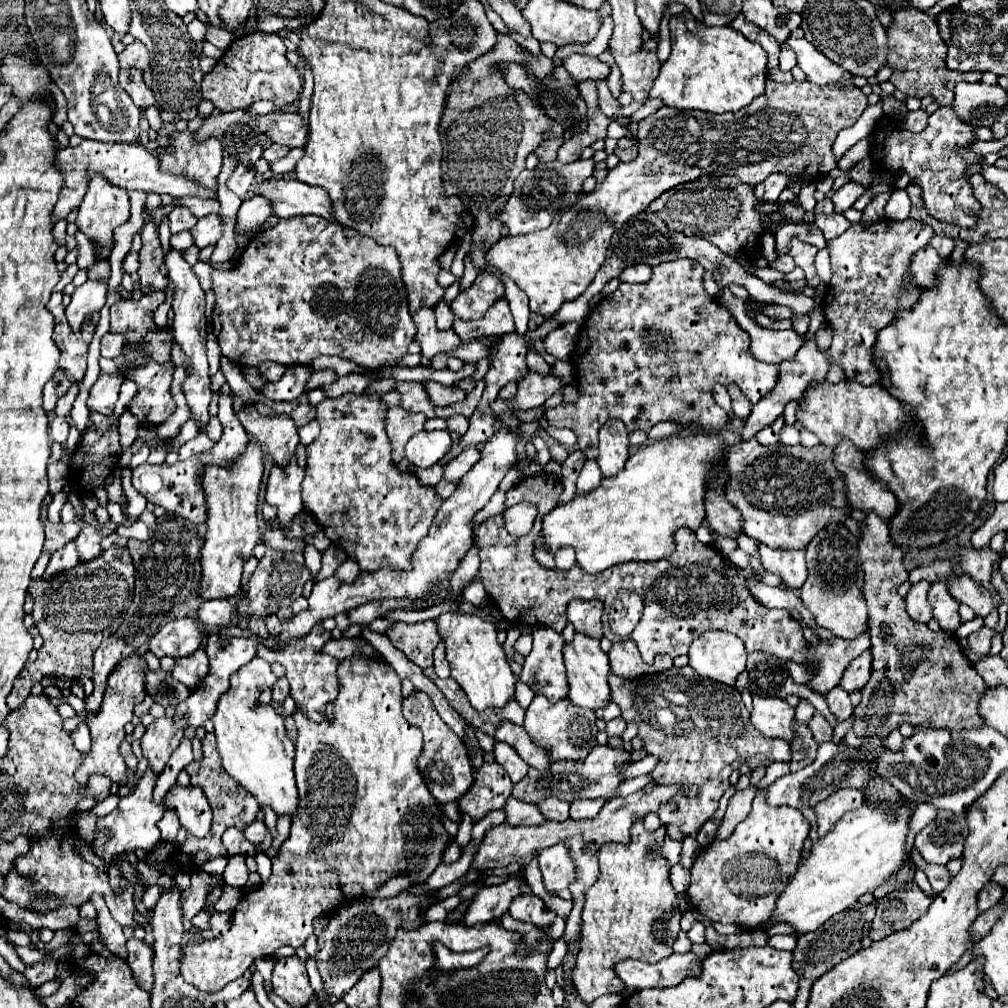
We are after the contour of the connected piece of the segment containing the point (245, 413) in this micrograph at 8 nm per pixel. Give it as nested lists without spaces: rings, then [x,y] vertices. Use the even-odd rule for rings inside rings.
[[[245,406],[237,412],[243,428],[257,442],[265,444],[265,452],[273,458],[275,464],[285,466],[299,444],[297,426],[287,414],[277,416],[261,416],[255,406]]]

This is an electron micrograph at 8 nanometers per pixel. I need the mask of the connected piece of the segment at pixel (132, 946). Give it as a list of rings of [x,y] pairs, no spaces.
[[[129,938],[127,940],[127,962],[139,982],[139,986],[145,986],[145,990],[151,990],[151,978],[153,978],[153,948],[147,946],[143,940],[137,938]]]

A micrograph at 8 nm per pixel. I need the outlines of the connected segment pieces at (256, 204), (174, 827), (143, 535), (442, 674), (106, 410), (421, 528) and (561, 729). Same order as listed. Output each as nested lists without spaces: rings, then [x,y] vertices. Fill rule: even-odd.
[[[251,196],[243,200],[237,214],[237,232],[251,236],[249,230],[253,226],[261,226],[271,216],[271,202],[263,196]]]
[[[167,810],[167,814],[157,822],[157,826],[161,830],[161,840],[163,842],[173,842],[177,832],[179,832],[179,828],[181,828],[181,822],[171,810]]]
[[[140,520],[136,521],[129,527],[119,526],[116,530],[116,534],[127,539],[135,538],[140,541],[150,540],[150,531],[147,526]]]
[[[441,640],[433,652],[433,668],[439,678],[449,678],[449,662],[445,658],[445,642]]]
[[[101,374],[99,380],[93,384],[89,398],[87,398],[87,406],[91,412],[99,412],[103,416],[111,416],[115,402],[119,398],[119,386],[121,386],[121,378],[117,376],[109,376],[109,374]]]
[[[349,392],[349,394],[343,394],[339,398],[325,398],[323,402],[317,404],[317,420],[321,424],[321,434],[319,434],[319,438],[315,438],[307,446],[307,468],[305,468],[305,478],[303,478],[303,506],[315,514],[317,522],[321,524],[321,528],[325,530],[329,540],[333,544],[337,544],[339,548],[343,548],[347,552],[347,556],[359,564],[361,572],[373,572],[373,570],[381,570],[381,568],[411,570],[417,544],[423,536],[427,536],[427,530],[429,530],[435,514],[437,514],[439,506],[443,504],[443,500],[435,494],[433,486],[421,486],[417,476],[399,472],[395,468],[395,464],[391,462],[391,446],[389,446],[389,438],[387,438],[387,432],[385,432],[385,418],[387,418],[387,404],[381,400],[381,394],[361,394],[361,396],[357,396],[357,394]]]
[[[535,694],[533,702],[525,712],[525,728],[529,736],[543,748],[551,752],[551,762],[555,760],[579,760],[597,746],[597,726],[595,714],[587,708],[577,708],[567,698],[551,704],[543,694]]]

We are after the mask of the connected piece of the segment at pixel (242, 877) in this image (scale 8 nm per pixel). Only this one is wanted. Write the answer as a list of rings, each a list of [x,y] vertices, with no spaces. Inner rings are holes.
[[[235,854],[235,856],[229,856],[229,862],[227,862],[227,868],[223,872],[223,882],[229,884],[229,886],[237,886],[237,888],[243,888],[247,884],[247,866],[245,866],[245,856],[243,854]]]

